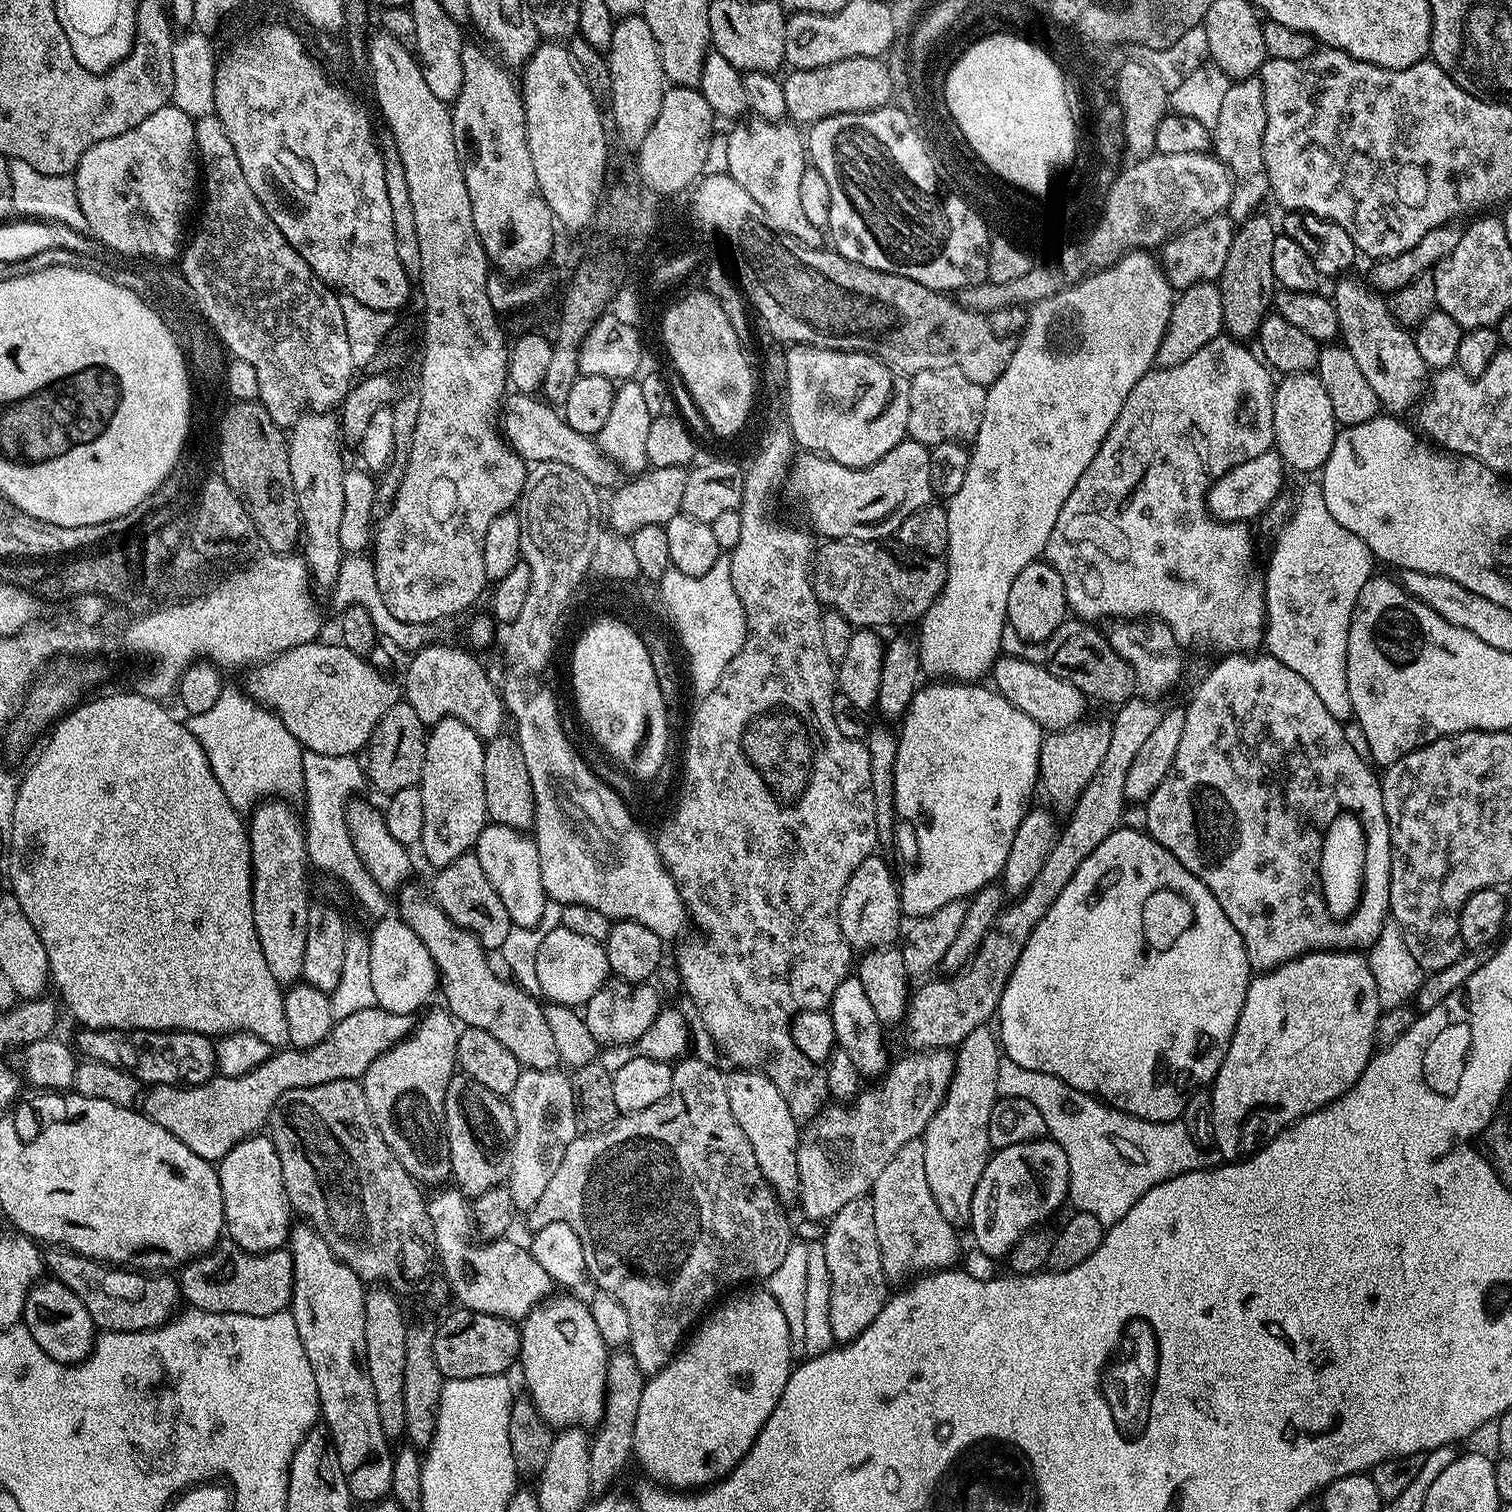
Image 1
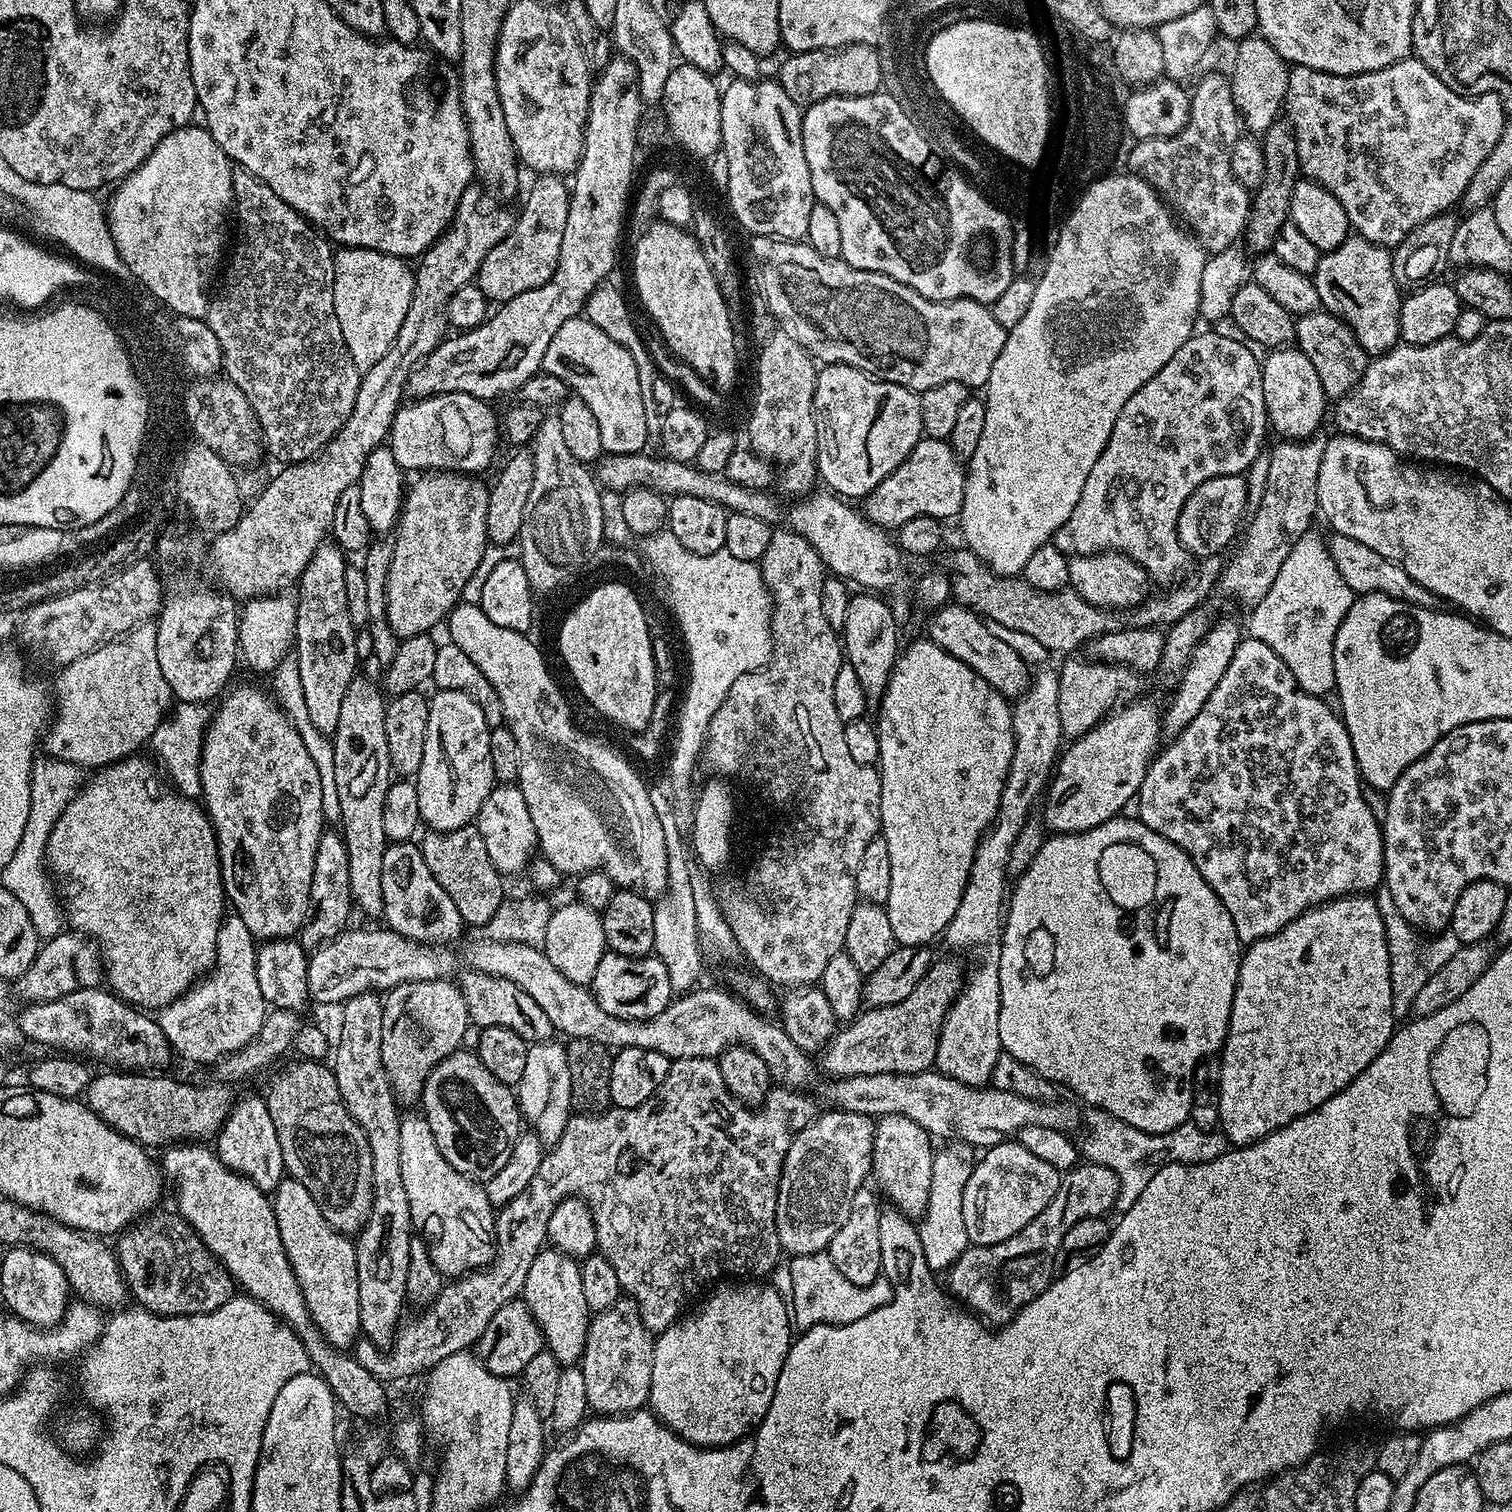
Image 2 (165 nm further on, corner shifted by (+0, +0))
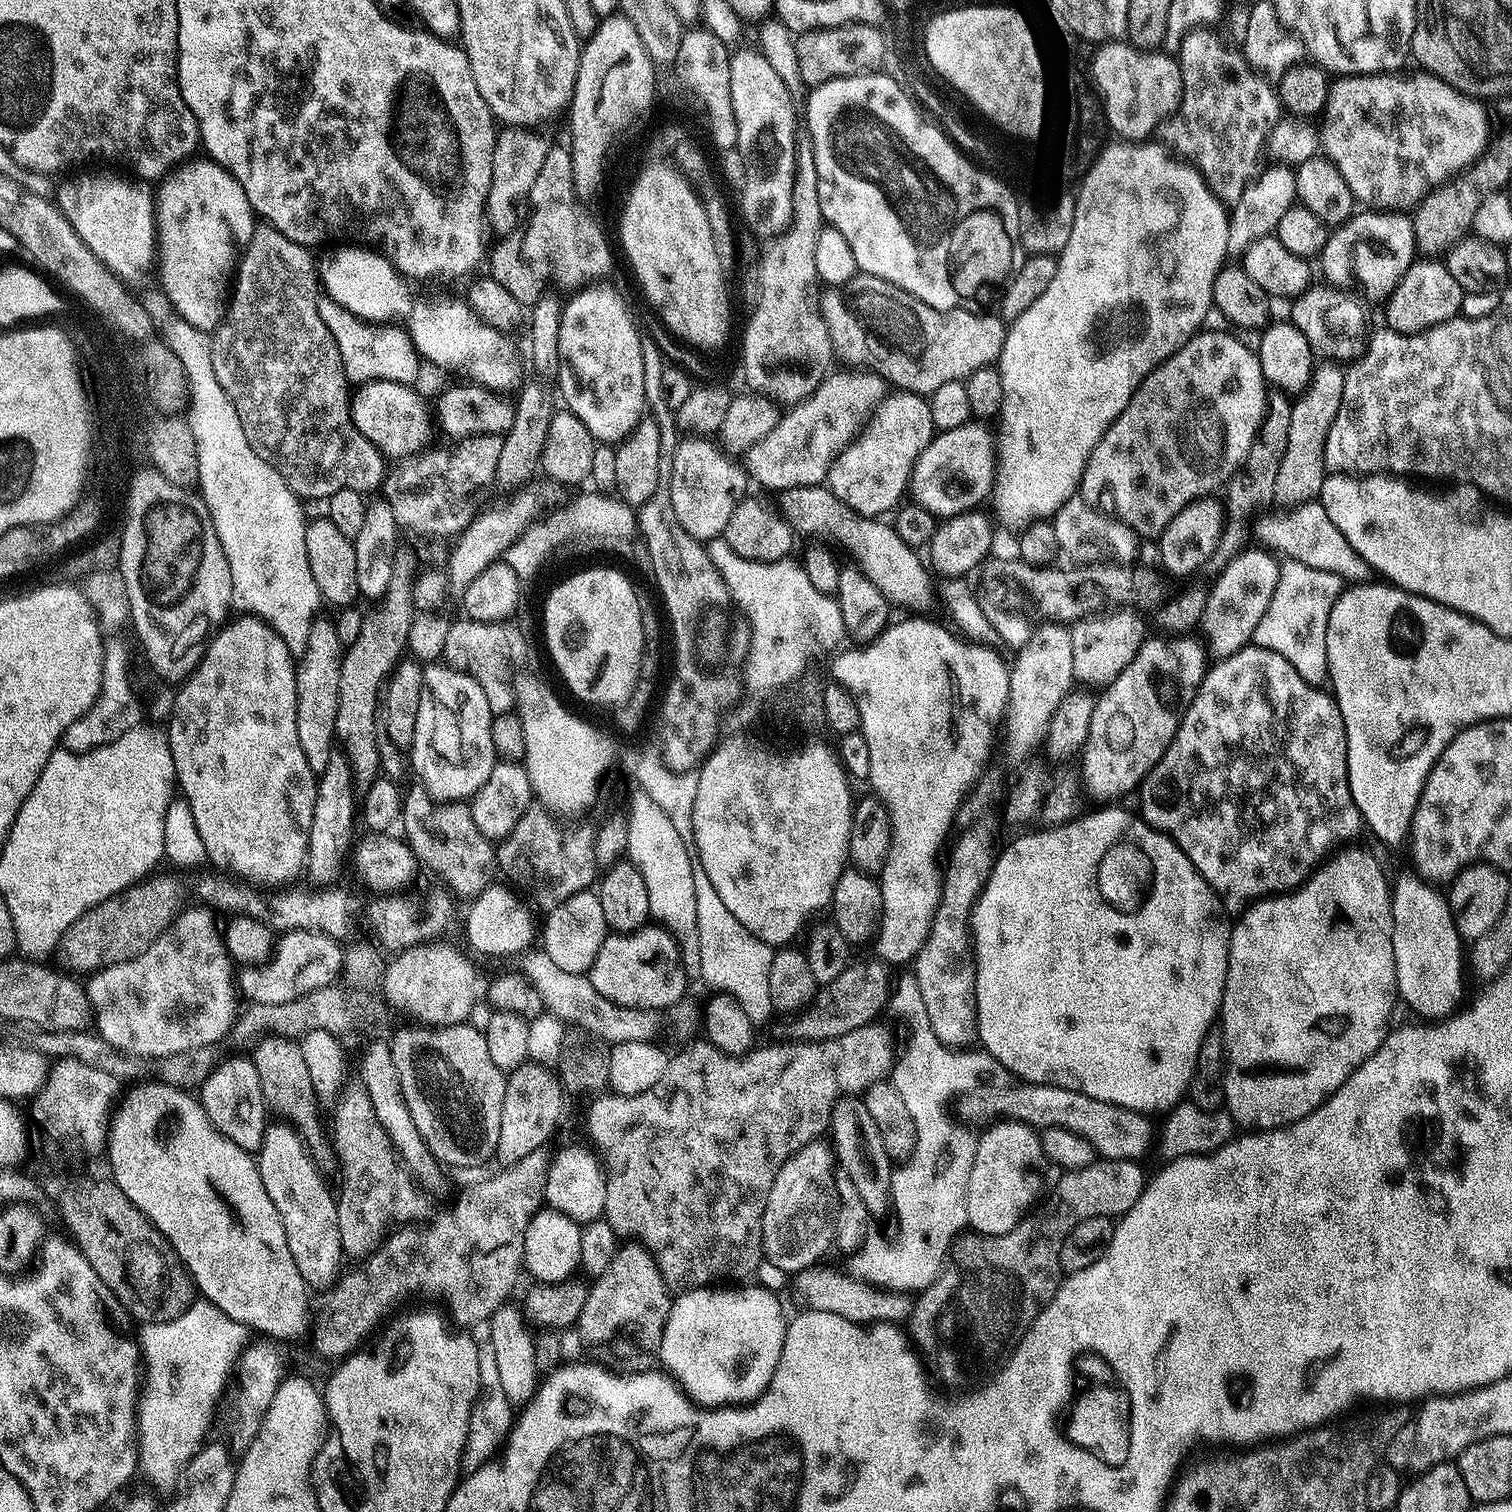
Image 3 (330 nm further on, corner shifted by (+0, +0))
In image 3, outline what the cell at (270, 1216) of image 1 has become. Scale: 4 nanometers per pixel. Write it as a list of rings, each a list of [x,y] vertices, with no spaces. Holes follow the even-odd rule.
[[[247,1055],[232,1056],[229,1060],[221,1059],[206,1078],[206,1082],[200,1085],[198,1099],[210,1122],[214,1122],[214,1126],[219,1132],[226,1134],[230,1142],[253,1154],[260,1151],[266,1127],[266,1105],[262,1086],[258,1082],[258,1070],[254,1070]]]

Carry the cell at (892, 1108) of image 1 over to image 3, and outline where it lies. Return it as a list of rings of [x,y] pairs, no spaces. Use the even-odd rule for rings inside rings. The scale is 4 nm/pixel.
[[[813,1142],[786,1161],[782,1170],[778,1170],[778,1178],[774,1178],[774,1186],[770,1186],[770,1198],[766,1198],[766,1210],[762,1214],[764,1260],[787,1274],[795,1274],[819,1265],[835,1238],[834,1152],[827,1143]]]

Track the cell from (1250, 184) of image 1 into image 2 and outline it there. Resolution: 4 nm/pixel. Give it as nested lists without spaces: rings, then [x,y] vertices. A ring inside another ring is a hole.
[[[1263,35],[1245,36],[1237,46],[1238,58],[1230,75],[1234,106],[1240,111],[1240,123],[1249,133],[1263,134],[1281,115],[1286,98],[1290,65],[1270,46]]]

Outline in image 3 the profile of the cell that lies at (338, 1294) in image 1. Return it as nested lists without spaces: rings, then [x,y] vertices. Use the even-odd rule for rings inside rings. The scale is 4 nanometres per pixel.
[[[269,1123],[264,1129],[262,1146],[255,1153],[258,1174],[262,1178],[262,1186],[266,1186],[266,1194],[270,1194],[270,1202],[274,1202],[274,1210],[278,1210],[278,1218],[282,1218],[282,1226],[286,1226],[286,1242],[290,1245],[290,1254],[294,1254],[294,1263],[298,1265],[298,1274],[302,1274],[305,1284],[309,1286],[331,1285],[337,1279],[336,1267],[340,1264],[340,1256],[345,1255],[342,1238],[338,1234],[337,1197],[328,1189],[326,1181],[320,1177],[308,1148],[304,1145],[305,1137],[291,1123]]]

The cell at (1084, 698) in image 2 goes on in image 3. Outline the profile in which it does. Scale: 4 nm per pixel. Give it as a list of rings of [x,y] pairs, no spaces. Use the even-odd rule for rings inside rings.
[[[1112,606],[1107,610],[1097,611],[1091,616],[1077,620],[1070,628],[1070,642],[1074,653],[1074,674],[1081,685],[1108,685],[1126,666],[1130,666],[1130,658],[1138,654],[1144,645],[1144,620],[1132,606]]]

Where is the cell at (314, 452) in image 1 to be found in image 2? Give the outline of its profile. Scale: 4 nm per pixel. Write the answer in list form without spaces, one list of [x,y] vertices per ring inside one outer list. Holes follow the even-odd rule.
[[[320,544],[318,550],[314,550],[314,558],[310,558],[306,570],[302,570],[294,592],[294,657],[297,660],[299,677],[302,678],[307,713],[310,714],[314,726],[325,734],[335,732],[338,714],[342,714],[342,698],[346,698],[350,682],[358,675],[358,661],[354,650],[358,628],[350,622],[350,610],[346,610],[345,576],[350,564],[344,559],[346,553],[339,544]]]

